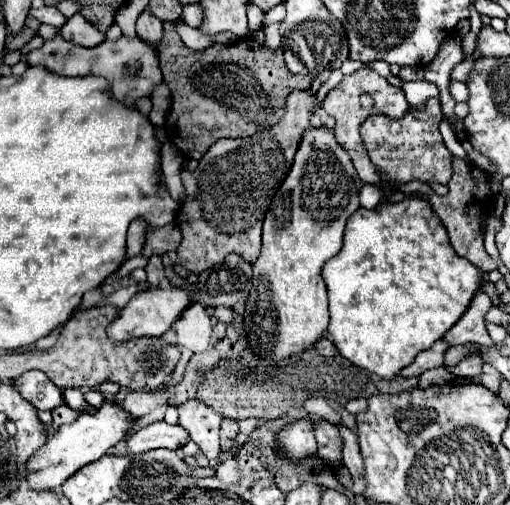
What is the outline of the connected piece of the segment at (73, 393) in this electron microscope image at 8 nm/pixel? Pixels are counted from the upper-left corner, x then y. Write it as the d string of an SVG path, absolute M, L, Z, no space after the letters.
M64 389L62 391L62 397L64 397L64 403L68 403L72 409L86 409L86 401L84 401L84 395L80 389Z

